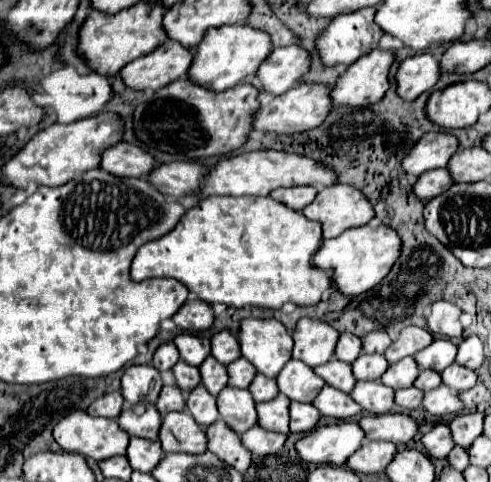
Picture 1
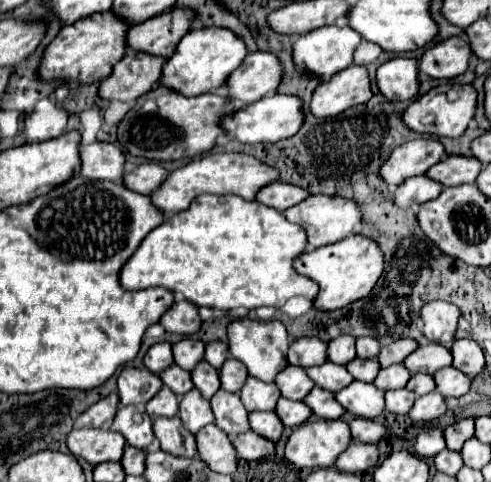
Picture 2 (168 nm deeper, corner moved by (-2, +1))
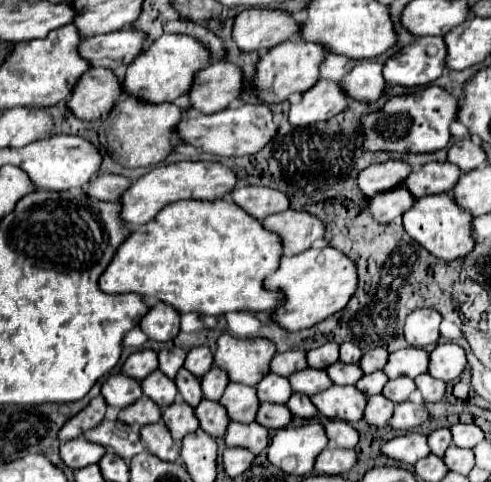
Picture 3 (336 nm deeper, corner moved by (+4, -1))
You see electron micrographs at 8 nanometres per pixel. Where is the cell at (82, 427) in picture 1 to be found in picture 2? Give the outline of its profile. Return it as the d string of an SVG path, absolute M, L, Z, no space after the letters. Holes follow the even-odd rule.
M74 429L72 435L68 435L68 449L90 465L118 461L124 451L124 437L108 429Z

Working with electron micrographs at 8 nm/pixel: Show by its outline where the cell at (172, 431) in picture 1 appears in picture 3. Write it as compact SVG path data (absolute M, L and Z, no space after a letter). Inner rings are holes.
M162 421L142 427L140 437L152 455L164 461L178 461L180 445L174 443L174 439L170 437L170 431L166 429L166 425L162 425Z

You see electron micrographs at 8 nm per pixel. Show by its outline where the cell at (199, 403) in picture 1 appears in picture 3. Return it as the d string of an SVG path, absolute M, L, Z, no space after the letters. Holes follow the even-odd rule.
M176 401L162 411L162 419L168 425L174 441L182 441L188 433L196 431L198 419L194 417L194 407L186 405L186 401Z

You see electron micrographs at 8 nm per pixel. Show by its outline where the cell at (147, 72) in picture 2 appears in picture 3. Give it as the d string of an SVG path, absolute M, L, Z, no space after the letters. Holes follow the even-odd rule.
M90 69L82 75L74 87L68 107L82 121L96 121L104 111L114 107L114 101L122 95L118 89L118 77L106 69Z

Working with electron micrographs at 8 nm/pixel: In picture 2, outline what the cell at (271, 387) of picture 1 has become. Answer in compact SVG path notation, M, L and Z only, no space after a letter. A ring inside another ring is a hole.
M248 377L244 387L240 389L240 399L248 413L272 411L276 407L278 397L280 397L280 391L274 383L260 383L258 379L252 379L252 377Z

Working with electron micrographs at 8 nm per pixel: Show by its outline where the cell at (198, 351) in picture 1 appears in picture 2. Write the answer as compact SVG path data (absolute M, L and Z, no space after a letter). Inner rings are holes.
M186 337L172 345L172 355L174 355L174 363L178 367L192 371L192 367L196 367L196 363L200 363L204 357L204 343Z

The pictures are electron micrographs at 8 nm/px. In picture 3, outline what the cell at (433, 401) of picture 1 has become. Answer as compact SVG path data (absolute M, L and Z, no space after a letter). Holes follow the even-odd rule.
M398 403L394 409L394 417L390 419L390 425L394 429L412 429L416 425L422 425L428 419L428 409L424 405L416 403Z

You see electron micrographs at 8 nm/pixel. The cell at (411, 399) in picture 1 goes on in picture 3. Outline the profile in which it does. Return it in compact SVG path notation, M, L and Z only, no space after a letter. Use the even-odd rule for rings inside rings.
M384 395L368 397L368 405L366 405L366 411L364 411L364 419L370 425L384 427L384 425L388 425L388 421L390 421L392 415L394 415L394 403L390 403Z

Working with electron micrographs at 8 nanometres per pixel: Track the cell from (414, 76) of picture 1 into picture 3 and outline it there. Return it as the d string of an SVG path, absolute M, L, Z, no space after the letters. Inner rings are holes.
M358 61L356 67L340 81L342 89L350 99L378 101L386 91L386 79L382 77L382 65L376 61Z

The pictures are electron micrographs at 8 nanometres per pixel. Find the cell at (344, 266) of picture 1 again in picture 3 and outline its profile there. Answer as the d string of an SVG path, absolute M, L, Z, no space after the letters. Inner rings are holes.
M326 245L320 249L308 249L292 257L284 255L276 273L264 281L264 287L284 291L286 301L282 307L276 309L274 319L284 329L298 331L298 329L312 327L324 321L328 315L346 307L346 303L358 289L358 269L356 269L356 263L350 261L350 257Z

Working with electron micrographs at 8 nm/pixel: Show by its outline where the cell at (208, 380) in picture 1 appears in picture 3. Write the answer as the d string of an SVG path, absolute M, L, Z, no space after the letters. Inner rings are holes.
M180 369L178 375L176 375L176 379L174 379L174 383L176 383L176 387L178 387L180 397L182 397L188 405L196 407L196 405L202 401L204 393L202 393L200 379L194 377L192 373L188 373L188 369Z

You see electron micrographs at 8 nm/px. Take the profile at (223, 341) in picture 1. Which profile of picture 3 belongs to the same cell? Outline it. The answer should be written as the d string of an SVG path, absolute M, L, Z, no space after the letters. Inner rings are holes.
M194 347L194 349L190 349L184 367L200 379L212 367L212 363L214 363L214 355L208 347Z

